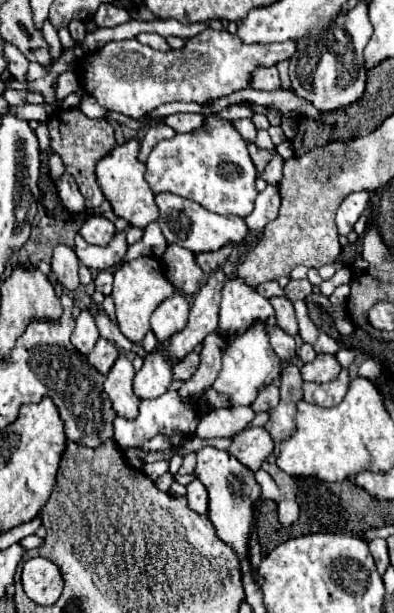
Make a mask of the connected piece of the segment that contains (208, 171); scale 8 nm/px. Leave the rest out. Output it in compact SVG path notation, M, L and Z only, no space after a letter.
M207 115L205 125L191 133L159 141L147 159L145 179L155 195L165 191L175 193L219 215L247 217L257 197L257 169L247 153L245 139L229 121L217 121L213 115Z

